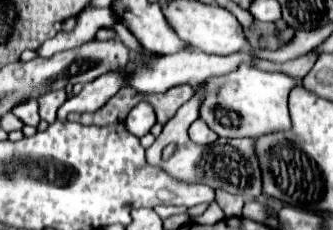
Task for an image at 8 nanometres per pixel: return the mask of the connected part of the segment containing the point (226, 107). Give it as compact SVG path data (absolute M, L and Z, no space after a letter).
M243 64L229 74L213 76L203 82L199 120L203 120L221 138L255 138L259 134L287 130L291 124L287 96L293 86L297 86L297 80L287 74L263 72Z

